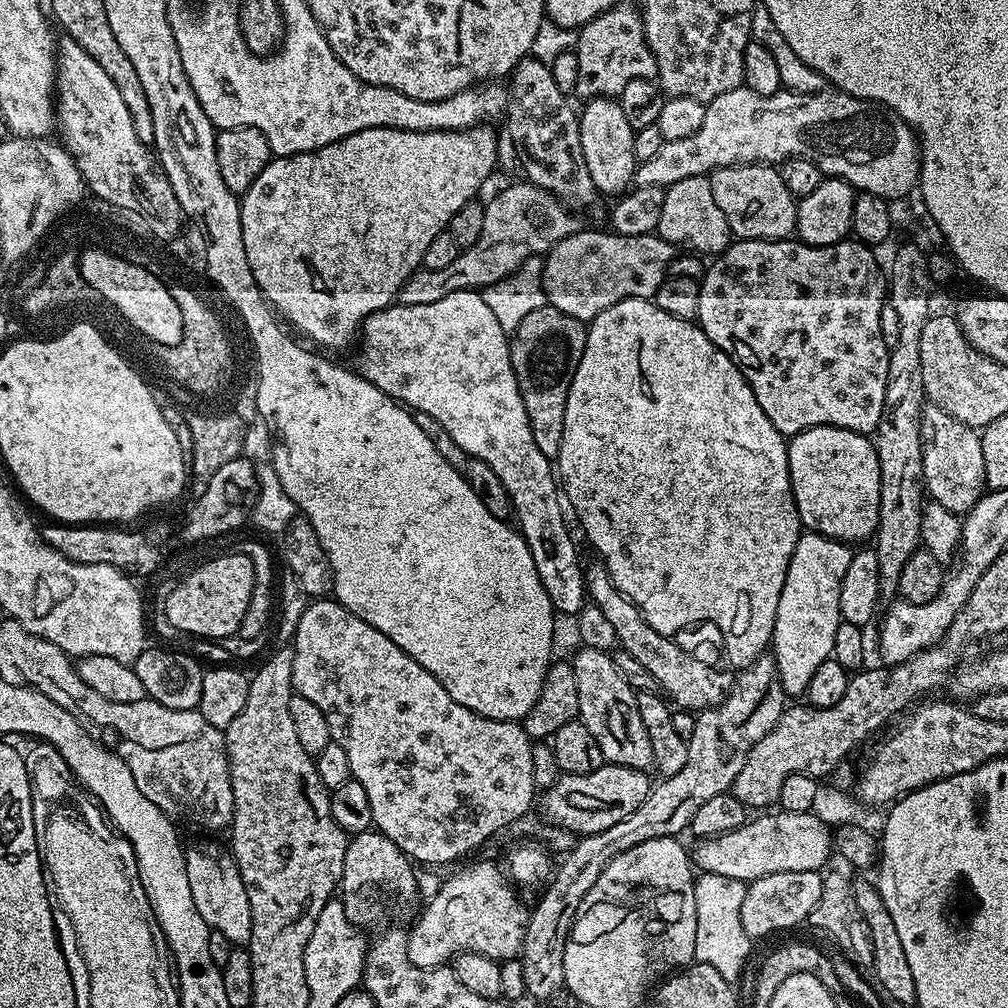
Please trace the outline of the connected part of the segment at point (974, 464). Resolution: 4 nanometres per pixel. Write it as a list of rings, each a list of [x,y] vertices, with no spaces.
[[[925,403],[920,410],[920,437],[927,495],[935,503],[946,506],[946,510],[957,514],[968,513],[986,491],[980,432],[958,422],[958,418],[950,418],[946,410]]]

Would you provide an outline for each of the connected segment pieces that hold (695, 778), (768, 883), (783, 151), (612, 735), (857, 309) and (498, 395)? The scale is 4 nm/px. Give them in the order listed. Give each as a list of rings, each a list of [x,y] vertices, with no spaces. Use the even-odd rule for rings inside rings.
[[[765,654],[759,656],[749,668],[743,669],[733,679],[732,689],[726,694],[726,698],[720,704],[699,713],[695,717],[696,725],[692,728],[692,736],[687,737],[688,749],[686,750],[686,763],[678,774],[663,777],[659,782],[653,783],[648,790],[648,797],[634,810],[634,814],[626,814],[622,822],[614,822],[614,826],[606,826],[606,830],[601,832],[590,832],[579,837],[580,840],[564,857],[560,860],[560,865],[555,865],[550,879],[547,881],[544,893],[540,896],[540,901],[528,913],[528,925],[524,935],[524,945],[520,947],[518,959],[522,962],[522,971],[526,978],[526,993],[529,997],[533,996],[536,1000],[548,1000],[556,991],[564,988],[564,955],[566,954],[566,942],[568,941],[568,932],[576,923],[576,915],[580,909],[582,898],[590,894],[590,886],[598,882],[602,870],[615,858],[620,852],[630,850],[647,840],[670,836],[679,837],[679,832],[687,833],[692,827],[694,813],[700,809],[710,798],[718,794],[729,791],[738,778],[738,770],[746,766],[746,758],[750,750],[759,740],[778,722],[778,718],[783,714],[786,707],[786,697],[782,690],[782,682],[778,678],[776,662],[771,655]]]
[[[783,872],[766,874],[766,878],[751,881],[742,898],[742,930],[753,938],[792,928],[811,917],[818,897],[822,895],[823,875],[820,872]]]
[[[741,86],[726,94],[718,94],[718,98],[708,103],[702,126],[698,126],[698,130],[690,134],[690,138],[678,138],[678,142],[665,140],[654,158],[639,161],[634,180],[639,186],[658,186],[665,189],[674,182],[682,182],[682,178],[707,176],[715,168],[729,168],[735,164],[776,166],[795,156],[817,164],[825,177],[836,176],[860,192],[869,192],[889,202],[902,199],[911,188],[913,191],[920,178],[918,137],[892,109],[877,106],[871,100],[860,100],[849,92],[839,90],[825,90],[814,94],[781,90],[772,96],[763,96]]]
[[[581,647],[570,663],[575,711],[586,730],[594,734],[594,742],[598,742],[598,750],[602,750],[605,761],[648,772],[656,763],[654,746],[650,746],[650,734],[646,734],[642,714],[638,714],[637,691],[617,670],[613,657],[602,650]]]
[[[789,238],[786,240],[736,240],[728,245],[727,250],[719,253],[705,267],[704,278],[700,281],[700,293],[698,294],[698,314],[696,320],[699,323],[700,329],[704,331],[710,338],[710,342],[714,342],[714,346],[718,346],[725,352],[736,365],[740,367],[740,373],[746,378],[746,382],[754,390],[754,398],[758,398],[758,406],[762,406],[762,414],[766,414],[766,418],[770,418],[770,422],[778,431],[785,436],[785,438],[791,438],[797,436],[799,432],[805,432],[808,428],[821,428],[822,426],[830,426],[831,428],[845,428],[851,432],[862,432],[865,434],[875,433],[878,422],[882,418],[882,410],[884,409],[884,403],[886,402],[886,370],[888,369],[888,347],[886,342],[882,342],[882,330],[878,323],[878,318],[882,316],[882,306],[886,302],[886,272],[880,264],[876,261],[876,256],[871,247],[866,244],[860,243],[855,238],[845,238],[837,242],[837,244],[831,244],[830,246],[810,246],[805,244],[796,238]]]
[[[479,291],[455,292],[426,306],[406,306],[394,302],[390,307],[370,314],[362,325],[362,335],[358,340],[360,357],[355,367],[359,375],[378,386],[378,390],[385,392],[391,400],[403,404],[413,413],[430,414],[430,418],[436,419],[446,434],[450,434],[450,438],[462,446],[465,454],[471,459],[486,462],[486,466],[498,474],[502,486],[506,486],[506,494],[512,500],[515,519],[520,519],[518,531],[530,550],[530,558],[534,558],[538,578],[542,578],[542,586],[553,609],[562,615],[576,616],[586,603],[584,568],[580,564],[580,552],[564,521],[565,505],[562,503],[553,461],[542,454],[542,450],[538,450],[534,434],[530,434],[530,418],[526,418],[526,406],[518,390],[514,366],[510,362],[509,343],[509,333],[504,332],[498,324],[498,319],[494,318],[493,311]]]

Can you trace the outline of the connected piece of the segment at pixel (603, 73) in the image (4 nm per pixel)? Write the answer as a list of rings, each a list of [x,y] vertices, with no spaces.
[[[616,3],[610,10],[598,14],[598,18],[586,22],[577,36],[580,36],[574,45],[580,67],[575,91],[577,97],[616,98],[635,79],[656,80],[654,54],[644,37],[644,23],[635,3]]]

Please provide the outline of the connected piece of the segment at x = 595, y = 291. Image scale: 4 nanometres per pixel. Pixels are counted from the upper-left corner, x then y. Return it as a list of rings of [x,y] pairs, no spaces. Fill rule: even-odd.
[[[611,230],[605,232],[571,232],[562,242],[555,244],[543,257],[544,259],[544,298],[551,307],[570,314],[570,318],[590,322],[602,310],[610,310],[623,300],[638,298],[646,300],[655,297],[658,286],[662,286],[664,277],[669,275],[668,267],[674,255],[674,245],[666,242],[661,236],[619,236]]]

